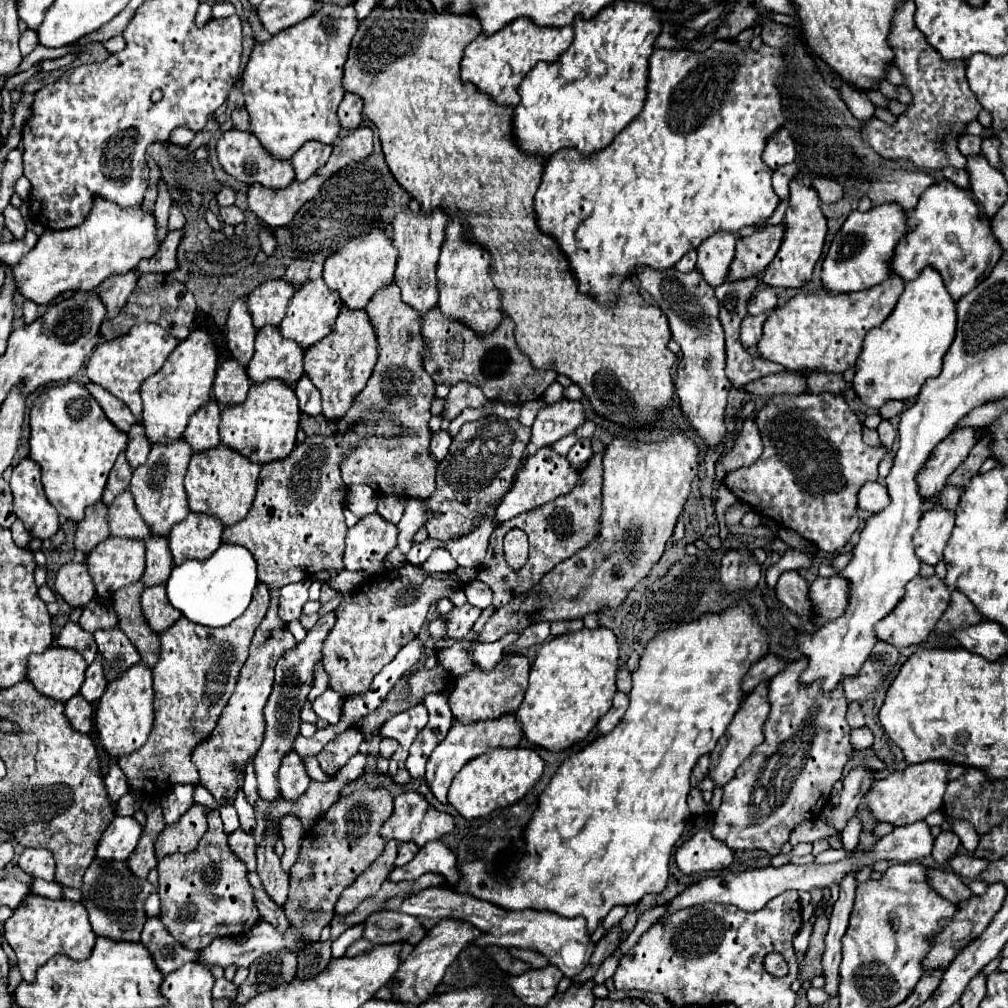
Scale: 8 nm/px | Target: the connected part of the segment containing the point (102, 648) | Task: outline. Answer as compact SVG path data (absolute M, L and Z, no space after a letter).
M118 628L98 630L94 634L94 640L98 644L98 654L104 658L106 682L120 678L130 666L140 662L140 654L136 654L136 648L128 644L128 638L124 638Z

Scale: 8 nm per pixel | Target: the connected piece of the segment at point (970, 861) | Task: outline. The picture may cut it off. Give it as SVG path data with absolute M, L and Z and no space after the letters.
M964 854L964 856L952 856L948 860L948 864L952 866L952 870L958 874L958 876L964 876L964 878L976 878L980 876L986 868L988 868L988 860L978 860L970 854Z

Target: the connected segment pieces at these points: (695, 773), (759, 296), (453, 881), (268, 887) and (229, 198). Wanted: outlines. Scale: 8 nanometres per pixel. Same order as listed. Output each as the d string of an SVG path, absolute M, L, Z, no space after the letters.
M704 754L698 762L696 762L696 766L694 766L694 770L692 770L692 786L696 786L698 782L702 782L704 778L706 778L706 774L708 774L708 764L710 764L710 756L708 754Z
M758 288L752 300L748 300L748 312L750 314L760 314L760 312L770 312L776 308L776 292L772 288Z
M440 840L424 844L412 862L408 862L402 868L394 868L390 874L390 880L392 882L400 882L400 880L412 882L412 880L418 880L426 872L446 876L451 886L456 886L460 881L460 873L456 869L456 856Z
M268 822L268 832L264 842L258 846L258 868L256 874L262 882L264 892L270 896L272 902L276 902L278 906L284 906L288 899L289 892L289 874L281 867L281 861L274 854L274 842L278 840L276 834L278 826L272 826Z
M224 186L224 188L216 194L216 200L218 200L220 206L230 206L230 204L234 204L234 200L236 200L236 192L234 192L230 186Z

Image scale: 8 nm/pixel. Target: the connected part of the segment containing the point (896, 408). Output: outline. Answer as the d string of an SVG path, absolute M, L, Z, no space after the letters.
M892 400L892 402L886 402L886 404L880 408L880 416L882 416L884 420L890 420L890 418L898 416L904 408L906 408L904 402L900 402L900 400Z

